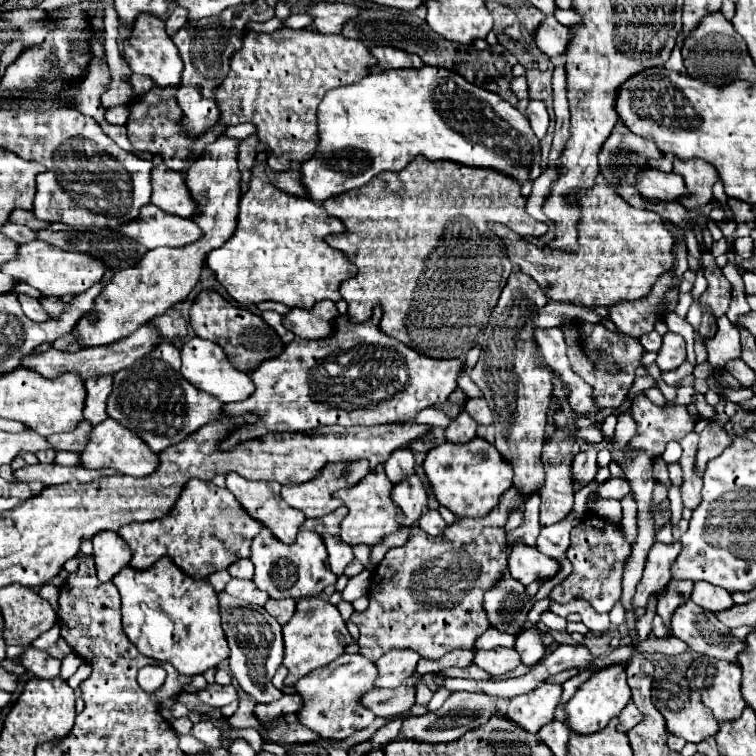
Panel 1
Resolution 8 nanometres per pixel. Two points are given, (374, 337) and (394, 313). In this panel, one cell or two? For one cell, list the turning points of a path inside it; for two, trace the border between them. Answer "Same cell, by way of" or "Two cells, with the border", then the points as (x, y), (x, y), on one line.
Two cells, with the border (353, 320), (357, 323), (366, 322), (370, 318), (373, 309), (380, 305), (383, 310), (380, 328), (386, 334), (403, 342), (404, 345)

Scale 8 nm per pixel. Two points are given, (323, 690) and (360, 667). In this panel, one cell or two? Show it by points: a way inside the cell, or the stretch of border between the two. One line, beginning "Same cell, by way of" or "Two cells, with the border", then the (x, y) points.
Same cell, by way of (323, 688)

